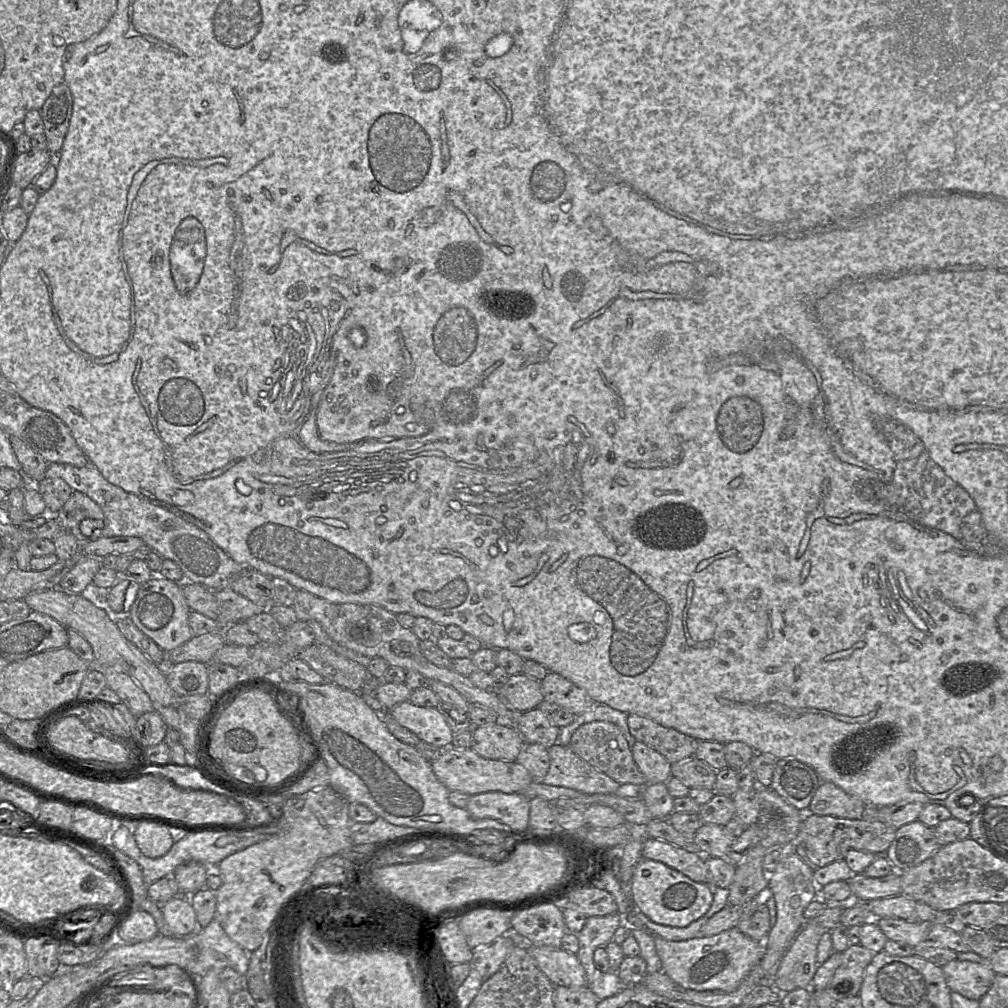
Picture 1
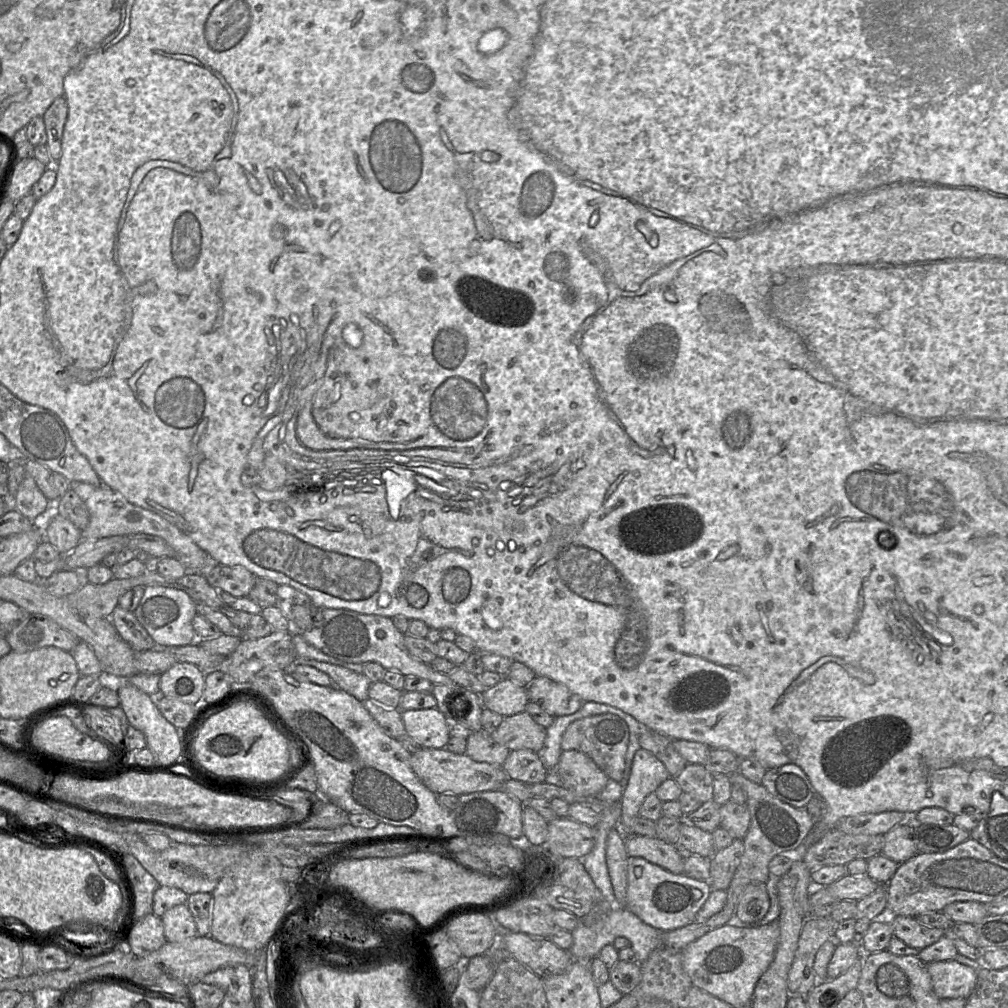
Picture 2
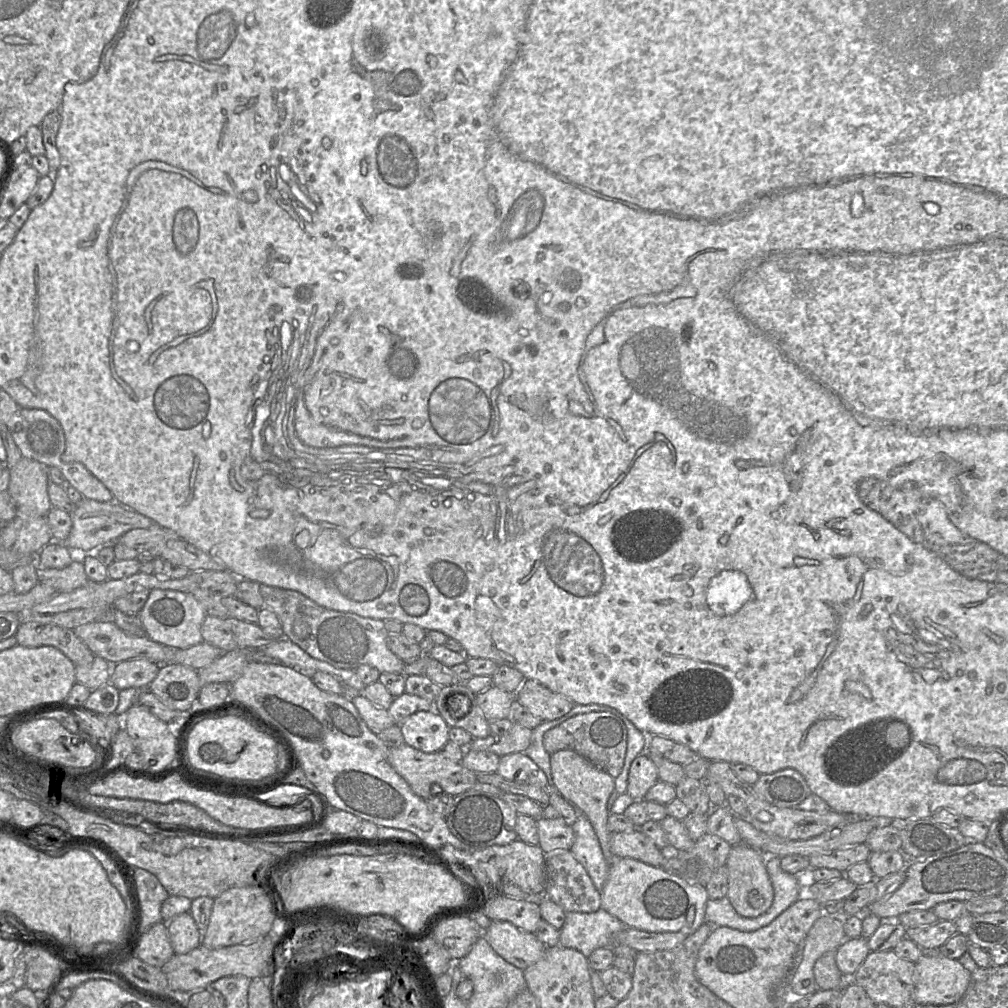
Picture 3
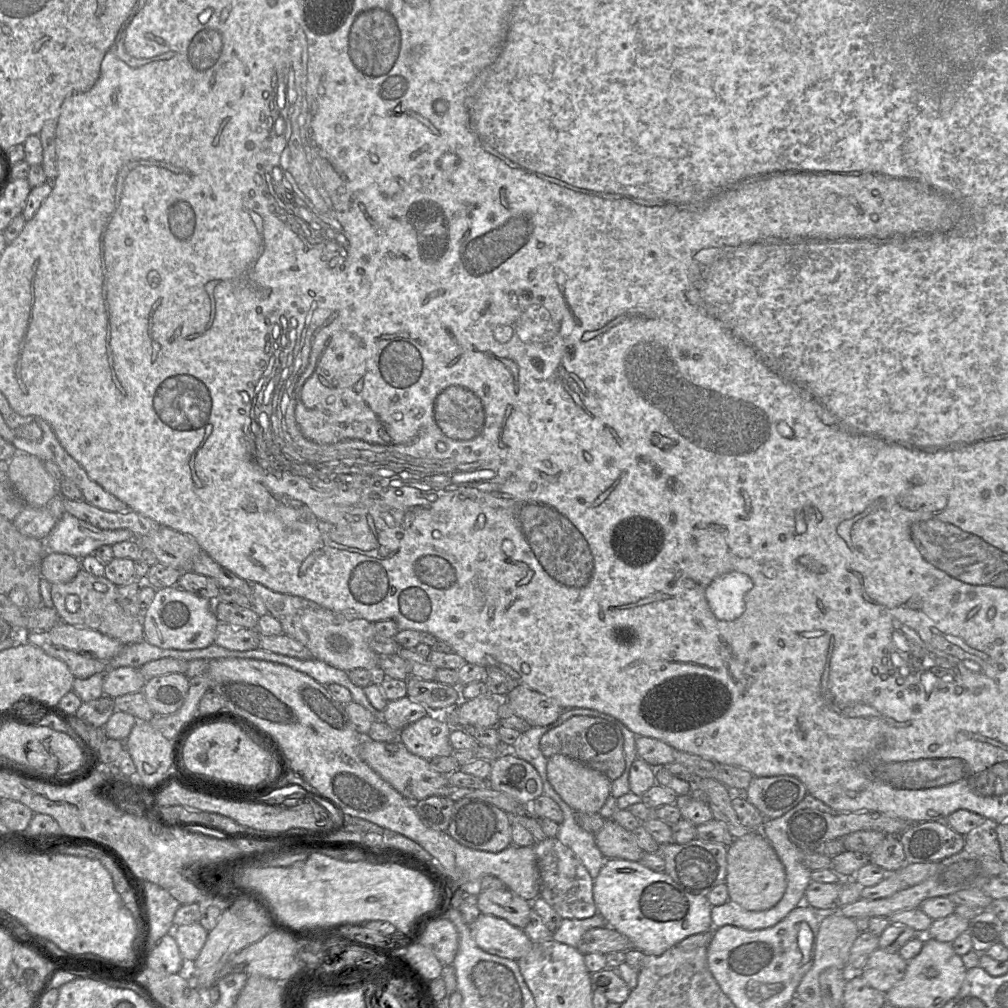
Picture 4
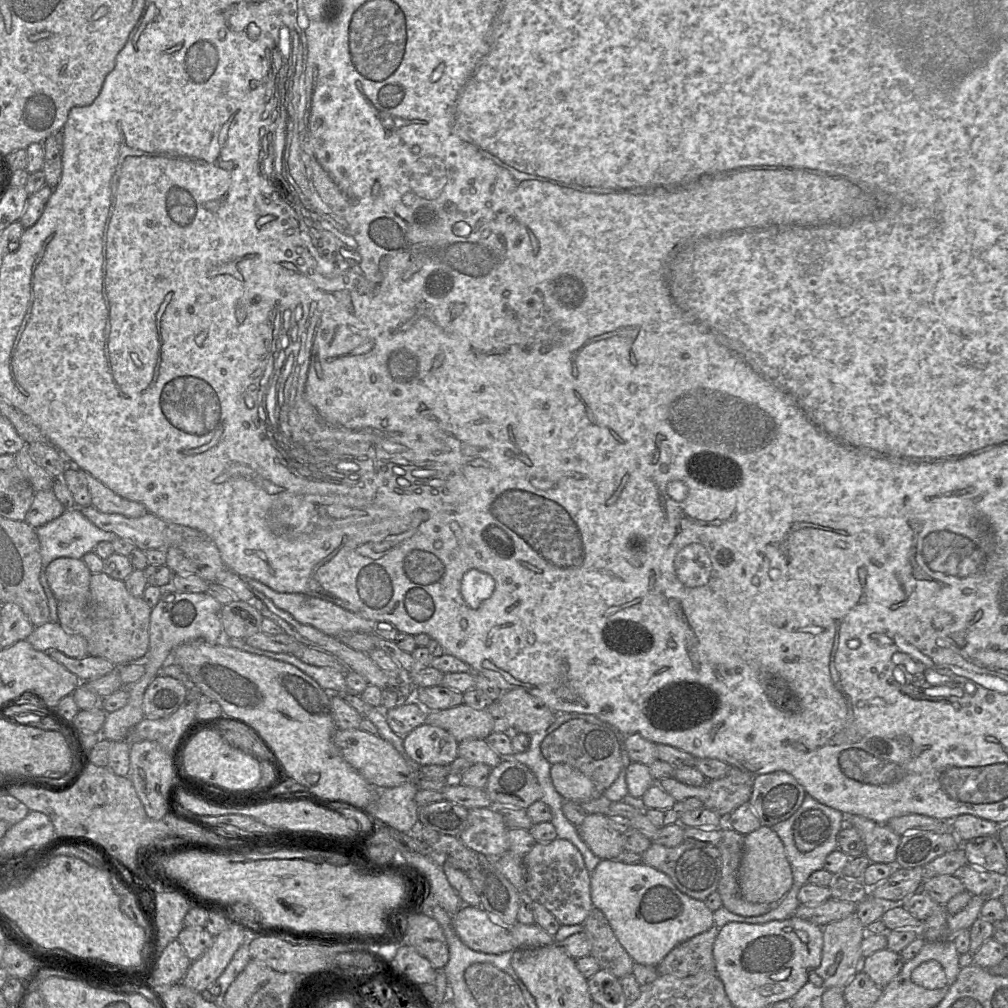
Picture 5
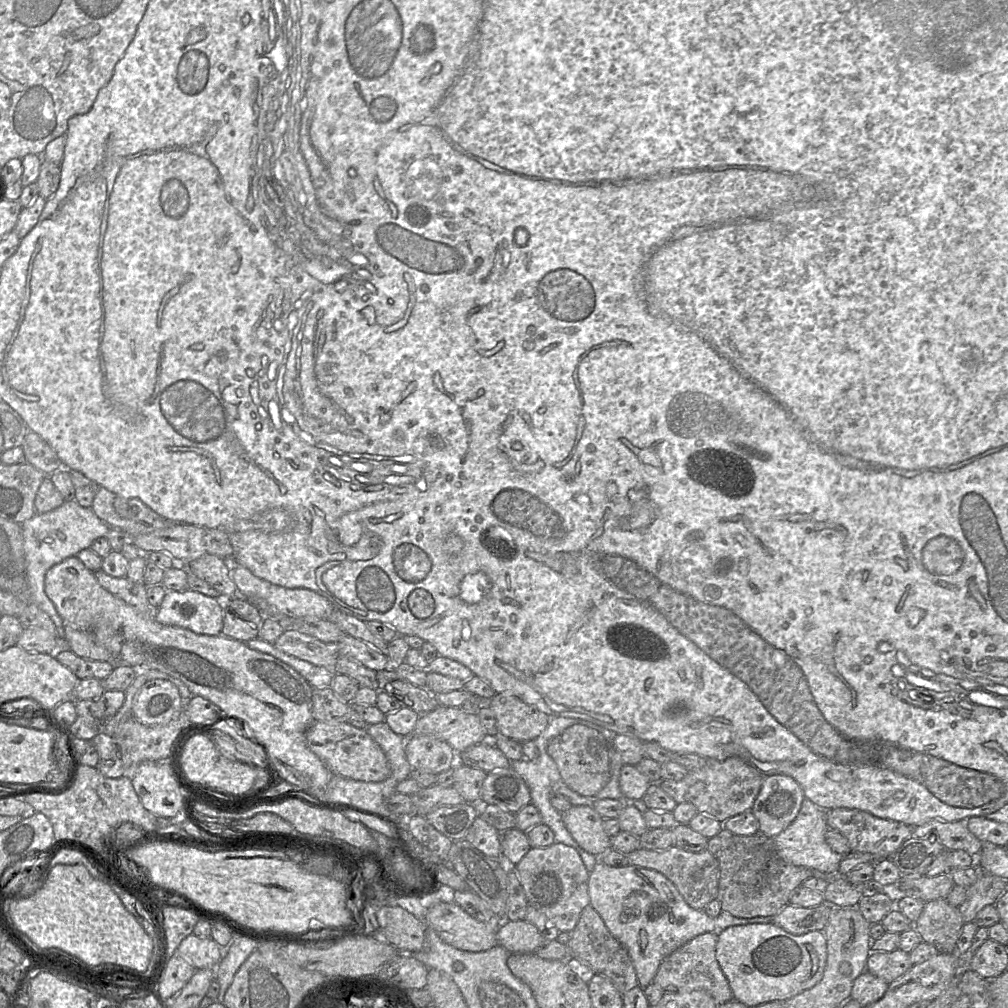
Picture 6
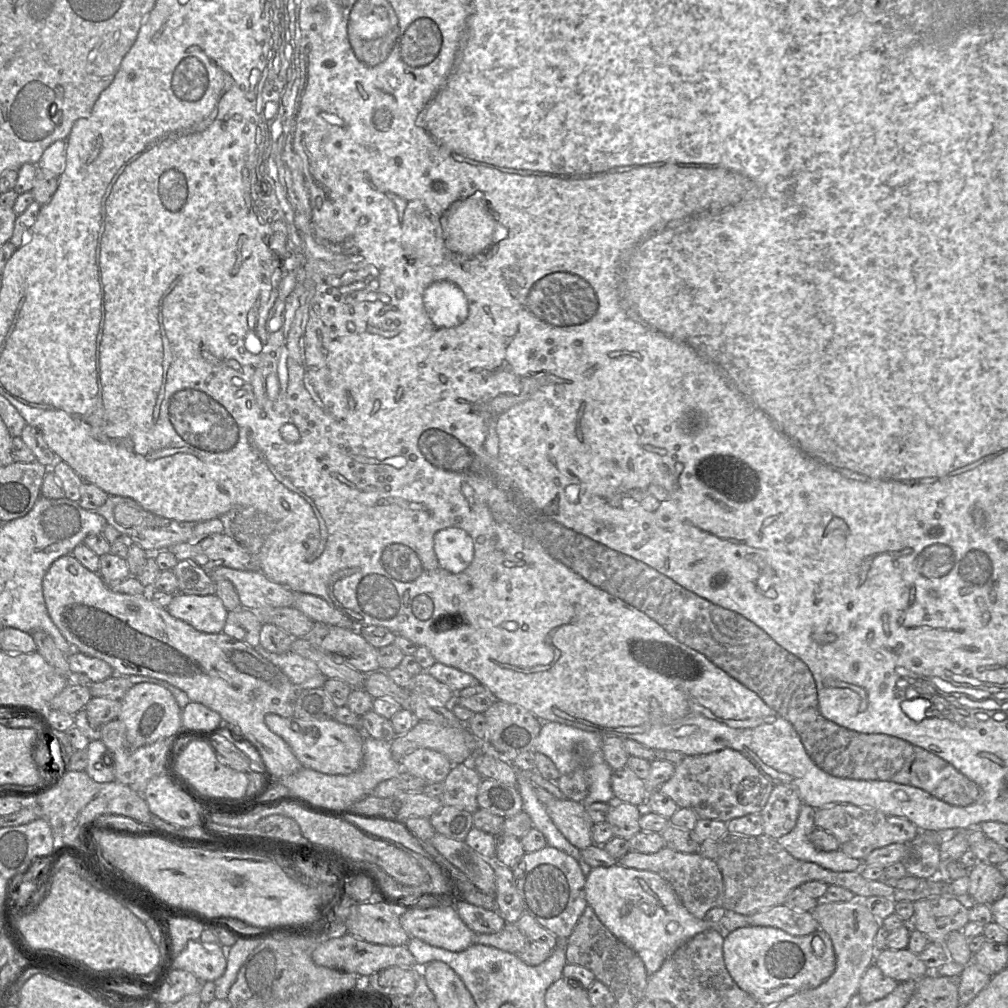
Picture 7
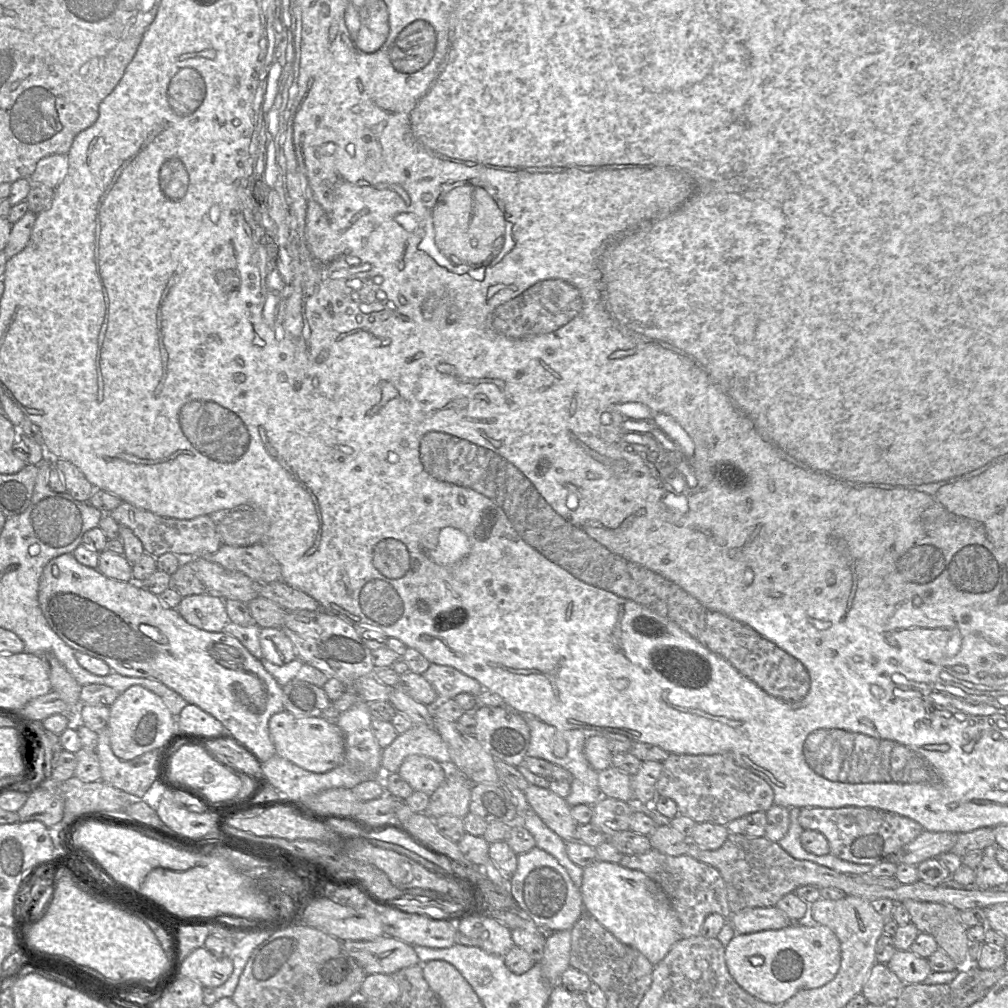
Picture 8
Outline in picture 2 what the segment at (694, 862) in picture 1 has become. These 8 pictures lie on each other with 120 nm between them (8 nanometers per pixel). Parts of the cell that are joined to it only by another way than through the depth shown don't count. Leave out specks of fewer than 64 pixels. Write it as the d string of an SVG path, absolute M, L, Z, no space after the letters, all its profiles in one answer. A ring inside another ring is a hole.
M625 835L629 857L641 857L674 874L684 874L684 852L657 837Z

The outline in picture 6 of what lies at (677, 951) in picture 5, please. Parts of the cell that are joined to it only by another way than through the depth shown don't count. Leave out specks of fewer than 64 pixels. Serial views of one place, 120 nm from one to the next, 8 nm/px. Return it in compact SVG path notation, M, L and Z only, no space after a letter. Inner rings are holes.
M706 932L694 937L662 961L653 982L664 993L703 990L709 993L718 1004L734 1000L729 982L716 958L717 940L718 932Z

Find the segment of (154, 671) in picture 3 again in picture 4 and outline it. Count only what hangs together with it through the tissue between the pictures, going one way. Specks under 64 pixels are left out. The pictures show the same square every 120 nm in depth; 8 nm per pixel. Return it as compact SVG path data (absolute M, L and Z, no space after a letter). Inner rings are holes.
M108 668L103 679L103 694L115 698L141 691L145 683L146 679L139 668Z

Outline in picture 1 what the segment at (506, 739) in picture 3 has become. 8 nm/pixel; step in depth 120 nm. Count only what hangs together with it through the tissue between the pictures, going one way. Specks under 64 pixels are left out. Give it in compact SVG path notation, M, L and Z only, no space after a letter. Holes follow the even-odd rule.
M538 707L516 715L511 725L521 735L524 743L541 744L547 749L556 744L560 731Z

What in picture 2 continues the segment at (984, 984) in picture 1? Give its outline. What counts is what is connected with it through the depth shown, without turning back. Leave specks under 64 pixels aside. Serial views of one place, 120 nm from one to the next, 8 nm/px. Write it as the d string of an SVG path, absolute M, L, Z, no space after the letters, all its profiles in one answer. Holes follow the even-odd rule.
M956 960L927 964L932 986L939 999L967 999L977 982L977 970Z

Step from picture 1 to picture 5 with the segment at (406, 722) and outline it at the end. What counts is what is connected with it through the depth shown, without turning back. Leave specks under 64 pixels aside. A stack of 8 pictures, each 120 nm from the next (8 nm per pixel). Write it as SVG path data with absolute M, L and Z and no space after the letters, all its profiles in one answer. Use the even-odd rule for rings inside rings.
M426 722L413 729L403 741L408 757L420 766L449 766L459 756L459 742L448 731Z

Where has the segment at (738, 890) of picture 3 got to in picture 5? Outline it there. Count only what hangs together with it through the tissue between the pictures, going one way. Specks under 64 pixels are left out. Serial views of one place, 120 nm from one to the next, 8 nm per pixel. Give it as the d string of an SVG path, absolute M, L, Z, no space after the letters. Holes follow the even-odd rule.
M761 825L744 836L738 882L743 898L750 903L779 903L791 889L793 884L791 866L782 841L771 827Z

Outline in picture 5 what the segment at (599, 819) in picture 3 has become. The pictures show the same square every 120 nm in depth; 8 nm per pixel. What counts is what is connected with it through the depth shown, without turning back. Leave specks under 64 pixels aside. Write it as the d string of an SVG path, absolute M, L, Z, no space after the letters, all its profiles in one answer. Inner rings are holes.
M567 764L551 765L550 776L556 791L564 800L582 804L603 794L588 777Z

